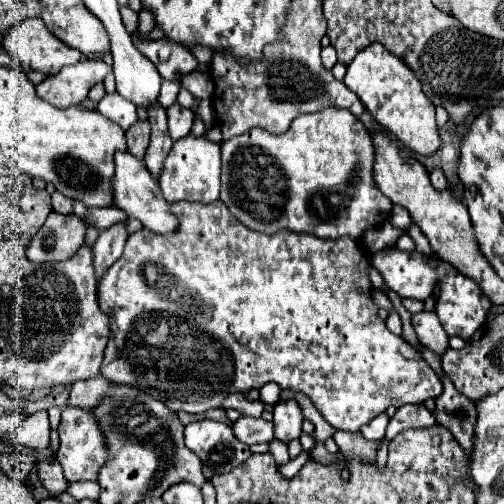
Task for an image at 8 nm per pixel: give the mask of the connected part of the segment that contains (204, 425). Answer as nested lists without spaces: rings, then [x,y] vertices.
[[[199,420],[185,426],[185,446],[199,456],[205,480],[237,468],[251,456],[249,446],[241,444],[227,424],[215,420]]]

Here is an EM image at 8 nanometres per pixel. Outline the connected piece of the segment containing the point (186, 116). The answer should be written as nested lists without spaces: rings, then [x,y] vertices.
[[[173,104],[171,108],[167,108],[167,118],[169,118],[169,134],[173,140],[179,140],[191,132],[193,112],[189,108]]]

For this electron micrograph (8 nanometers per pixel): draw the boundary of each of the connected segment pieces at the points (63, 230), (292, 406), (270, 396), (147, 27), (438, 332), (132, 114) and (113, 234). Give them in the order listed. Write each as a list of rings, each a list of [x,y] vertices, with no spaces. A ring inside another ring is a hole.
[[[51,212],[41,230],[31,238],[27,258],[31,262],[69,260],[85,238],[85,224],[77,216]]]
[[[295,400],[279,402],[273,408],[273,440],[287,444],[287,442],[299,438],[301,422],[303,422],[303,414]]]
[[[273,382],[266,384],[259,390],[259,399],[263,403],[276,405],[280,400],[281,388]]]
[[[143,10],[139,14],[139,26],[138,30],[142,34],[147,34],[150,32],[155,25],[155,18],[151,11]]]
[[[417,312],[411,316],[411,324],[425,348],[433,350],[435,354],[443,354],[449,348],[449,336],[445,334],[435,312]]]
[[[105,94],[101,102],[97,104],[97,110],[107,116],[111,122],[119,124],[123,130],[127,130],[131,124],[137,122],[137,108],[133,102],[125,100],[119,94]]]
[[[115,224],[99,234],[97,242],[93,244],[93,268],[97,280],[101,280],[105,270],[123,254],[125,242],[127,242],[125,224]]]

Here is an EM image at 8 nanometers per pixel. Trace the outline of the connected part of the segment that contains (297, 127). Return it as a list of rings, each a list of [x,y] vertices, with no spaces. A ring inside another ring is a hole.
[[[325,108],[321,112],[297,116],[287,132],[269,134],[265,130],[251,130],[221,144],[221,202],[229,212],[249,230],[275,234],[279,230],[311,232],[319,238],[351,236],[359,240],[361,234],[391,214],[391,200],[377,192],[373,184],[373,142],[367,128],[349,110]]]

